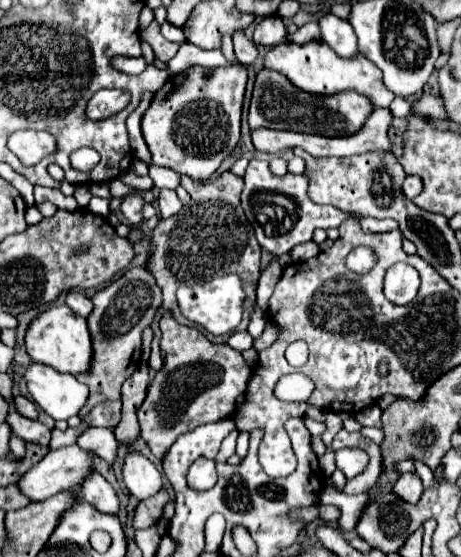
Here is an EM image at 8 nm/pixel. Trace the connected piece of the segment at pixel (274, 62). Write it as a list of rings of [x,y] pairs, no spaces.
[[[319,39],[303,43],[303,45],[287,41],[287,43],[281,43],[273,49],[269,49],[265,55],[265,67],[281,71],[295,87],[309,91],[309,93],[331,95],[337,91],[353,89],[353,91],[365,95],[373,103],[373,107],[389,107],[389,103],[395,99],[395,95],[391,91],[387,91],[383,85],[381,70],[371,61],[367,61],[359,53],[357,53],[357,59],[341,59],[327,43],[323,43]]]

